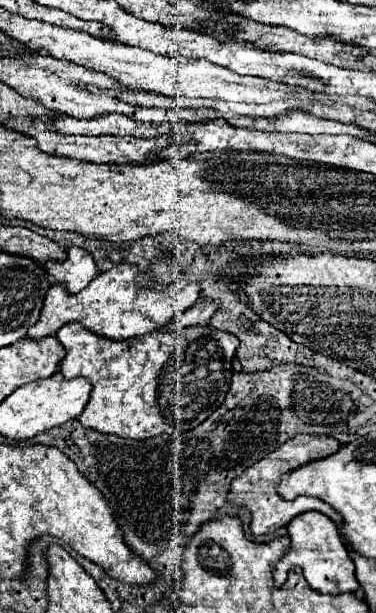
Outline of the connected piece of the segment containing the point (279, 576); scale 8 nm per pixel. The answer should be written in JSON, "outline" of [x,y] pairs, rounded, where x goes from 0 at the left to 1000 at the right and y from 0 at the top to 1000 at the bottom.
{"outline":[[[809,835],[793,838],[771,855],[766,855],[766,874],[771,874],[771,897],[766,904],[734,920],[729,930],[729,956],[750,959],[750,953],[766,943],[766,933],[782,923],[798,923],[809,933],[809,943],[835,962],[851,962],[862,969],[904,969],[904,966],[947,966],[957,962],[957,953],[947,946],[947,930],[941,917],[926,907],[920,891],[904,881],[894,855],[851,838],[851,835]]]}

